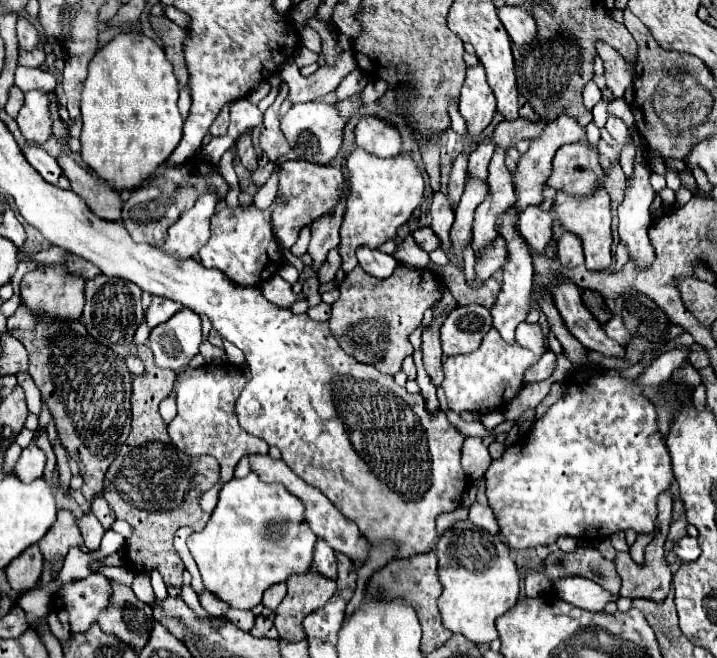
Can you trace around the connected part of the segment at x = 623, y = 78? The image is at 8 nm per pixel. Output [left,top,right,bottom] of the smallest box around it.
[596,44,632,98]

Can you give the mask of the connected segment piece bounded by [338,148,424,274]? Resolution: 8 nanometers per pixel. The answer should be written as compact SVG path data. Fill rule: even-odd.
M354 148L348 158L348 170L352 186L338 246L342 256L342 270L346 274L352 272L352 268L358 264L356 248L378 248L386 240L394 238L398 228L410 220L412 212L418 208L424 196L424 176L418 170L414 158L406 152L400 152L394 158L378 158L362 148Z

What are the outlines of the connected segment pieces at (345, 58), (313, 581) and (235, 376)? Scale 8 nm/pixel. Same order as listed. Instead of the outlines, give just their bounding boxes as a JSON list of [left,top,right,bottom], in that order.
[[280,52,356,104],[274,568,336,642],[168,364,268,512]]

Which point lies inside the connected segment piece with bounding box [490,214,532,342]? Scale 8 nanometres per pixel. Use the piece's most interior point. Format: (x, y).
(514, 302)

